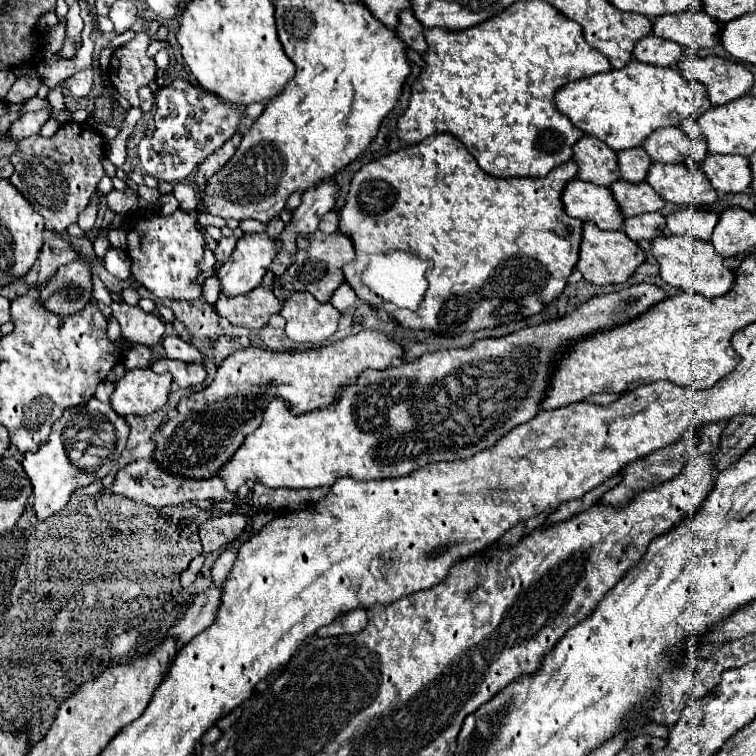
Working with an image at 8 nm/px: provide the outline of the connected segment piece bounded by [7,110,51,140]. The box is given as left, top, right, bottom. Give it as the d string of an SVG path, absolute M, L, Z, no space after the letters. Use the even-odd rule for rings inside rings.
M39 110L39 112L27 112L23 114L17 122L13 122L11 130L7 136L13 136L17 140L23 140L27 136L33 136L33 134L39 134L39 128L49 120L49 112L47 110Z

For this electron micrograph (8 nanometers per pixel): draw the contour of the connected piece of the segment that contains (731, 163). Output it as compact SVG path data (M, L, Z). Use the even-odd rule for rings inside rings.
M709 154L705 162L699 164L699 168L721 194L749 192L751 188L751 168L747 158Z

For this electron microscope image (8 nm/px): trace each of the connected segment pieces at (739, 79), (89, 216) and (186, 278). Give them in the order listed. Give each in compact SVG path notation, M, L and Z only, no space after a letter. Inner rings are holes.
M683 56L679 60L679 68L685 78L707 86L713 106L729 104L753 88L753 74L743 64L731 62L727 58Z
M93 196L91 202L89 202L89 206L79 214L79 220L77 220L77 224L79 224L79 228L83 232L89 232L93 228L95 218L97 218L97 210L99 210L99 200Z
M177 210L169 218L141 216L129 228L127 254L131 258L131 274L141 286L151 290L157 298L167 298L167 300L201 298L203 286L195 282L197 276L191 276L191 270L197 268L197 264L203 260L205 240L197 232L195 220L197 220L197 212L187 214L183 210ZM137 246L139 246L139 250L137 250Z

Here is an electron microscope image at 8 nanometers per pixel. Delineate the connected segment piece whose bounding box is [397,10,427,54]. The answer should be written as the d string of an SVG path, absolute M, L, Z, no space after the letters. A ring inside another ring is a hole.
M411 10L401 12L401 26L397 28L397 34L419 54L425 54L427 50L427 42L423 36L423 26L421 22L417 22L417 18L413 16Z

